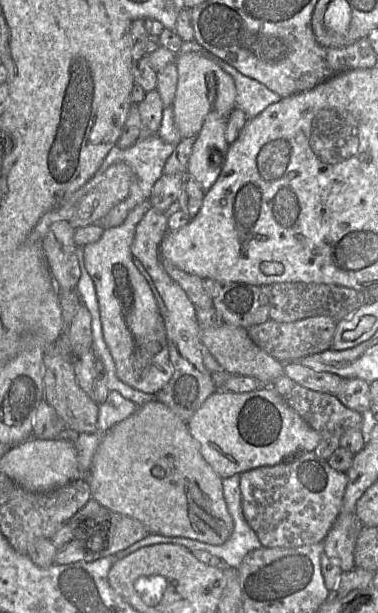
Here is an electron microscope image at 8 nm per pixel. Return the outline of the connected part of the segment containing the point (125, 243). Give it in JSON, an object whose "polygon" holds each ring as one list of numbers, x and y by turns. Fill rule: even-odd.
{"polygon":[[149,199,143,201,129,212,121,225,105,228,101,238,83,246,82,252,86,270,95,285,103,338,118,379,140,392,156,394,170,381,173,366,169,359,164,319,151,287,136,267,131,252,136,226,151,207]]}

